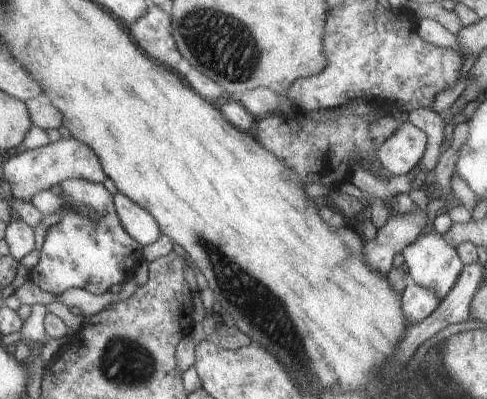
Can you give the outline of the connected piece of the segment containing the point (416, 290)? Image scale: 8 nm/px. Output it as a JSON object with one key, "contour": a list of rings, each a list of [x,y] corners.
{"contour":[[[408,282],[408,286],[402,292],[402,310],[410,326],[428,318],[438,308],[440,302],[442,300],[434,290],[422,288],[414,282]]]}

